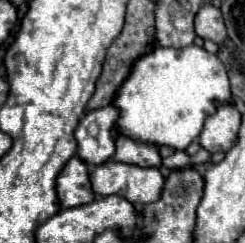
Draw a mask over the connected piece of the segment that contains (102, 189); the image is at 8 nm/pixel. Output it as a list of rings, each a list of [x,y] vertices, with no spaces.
[[[108,160],[90,172],[90,184],[98,196],[118,194],[132,204],[150,204],[160,200],[164,178],[156,168]]]

